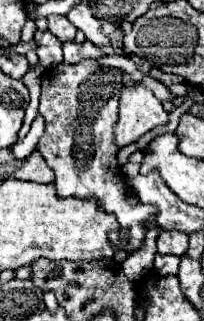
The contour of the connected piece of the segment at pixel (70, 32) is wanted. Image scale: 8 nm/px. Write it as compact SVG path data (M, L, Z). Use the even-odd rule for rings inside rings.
M48 16L48 30L60 40L60 42L66 42L66 40L74 40L76 36L76 28L68 22L66 16Z

